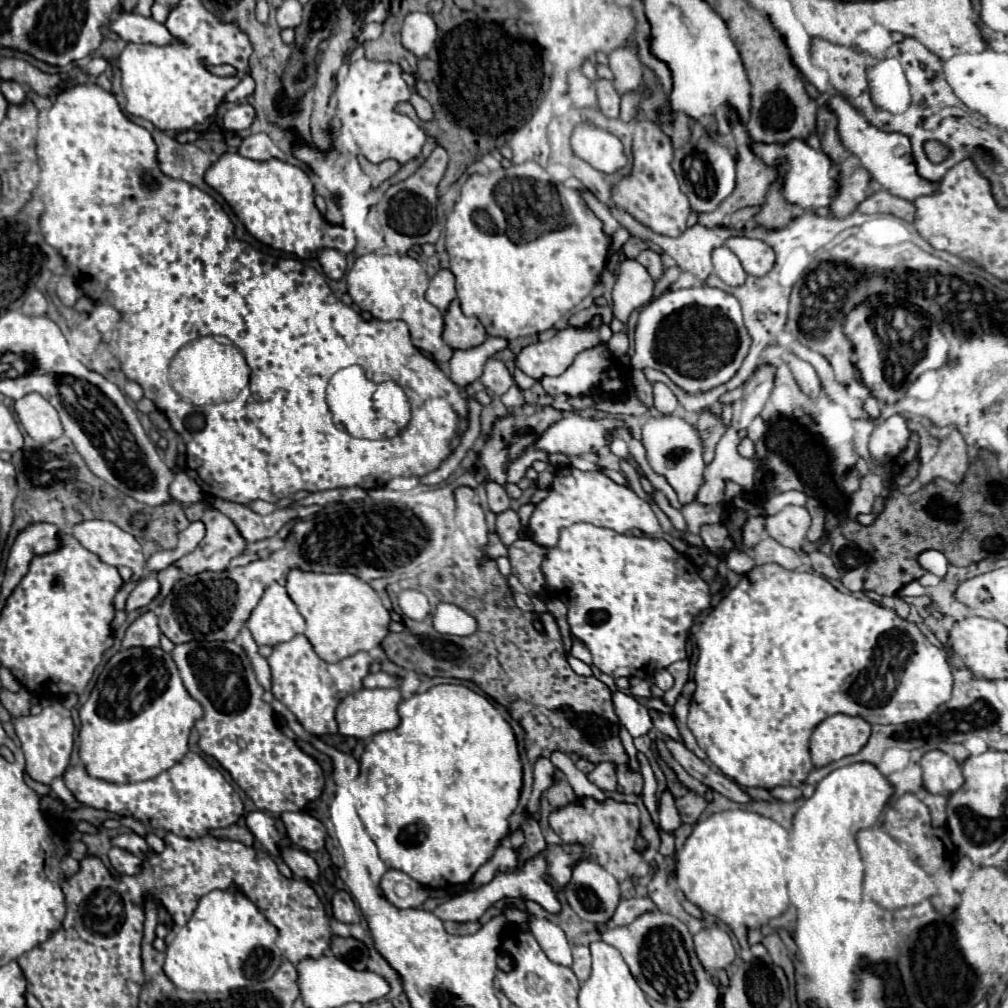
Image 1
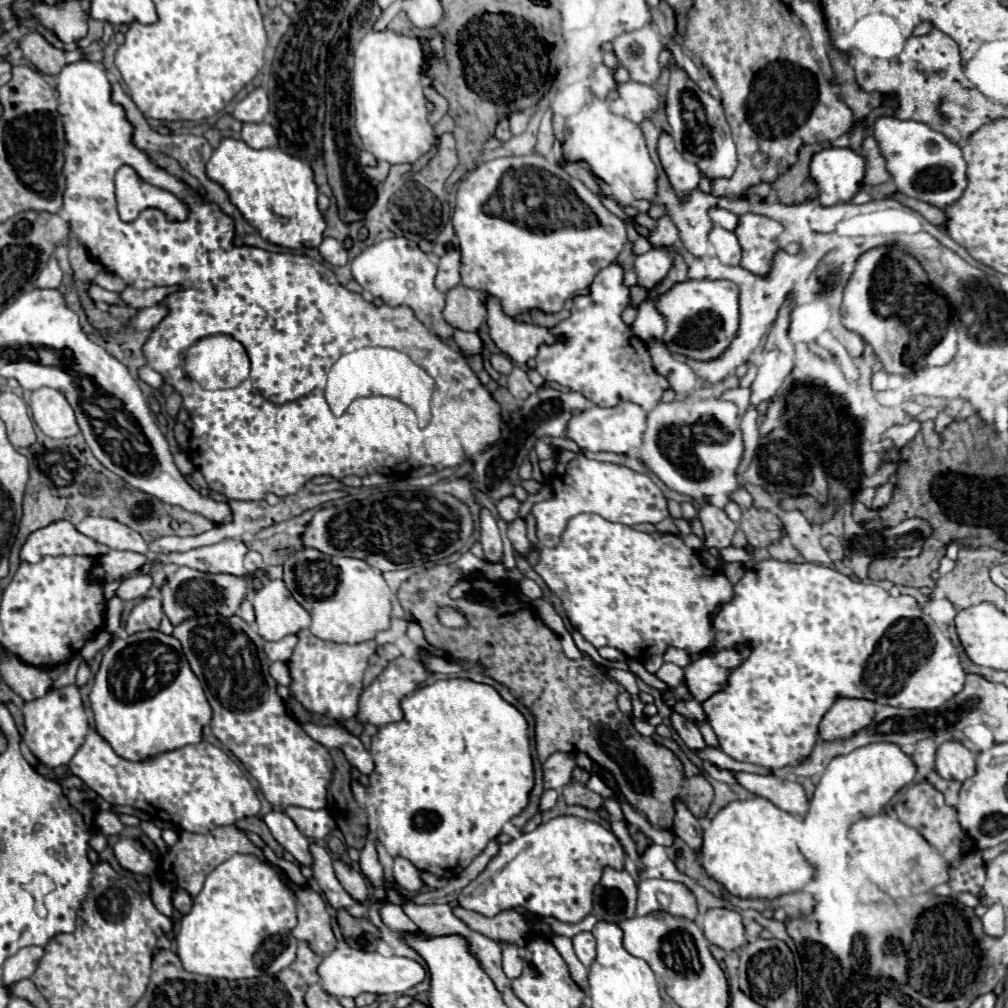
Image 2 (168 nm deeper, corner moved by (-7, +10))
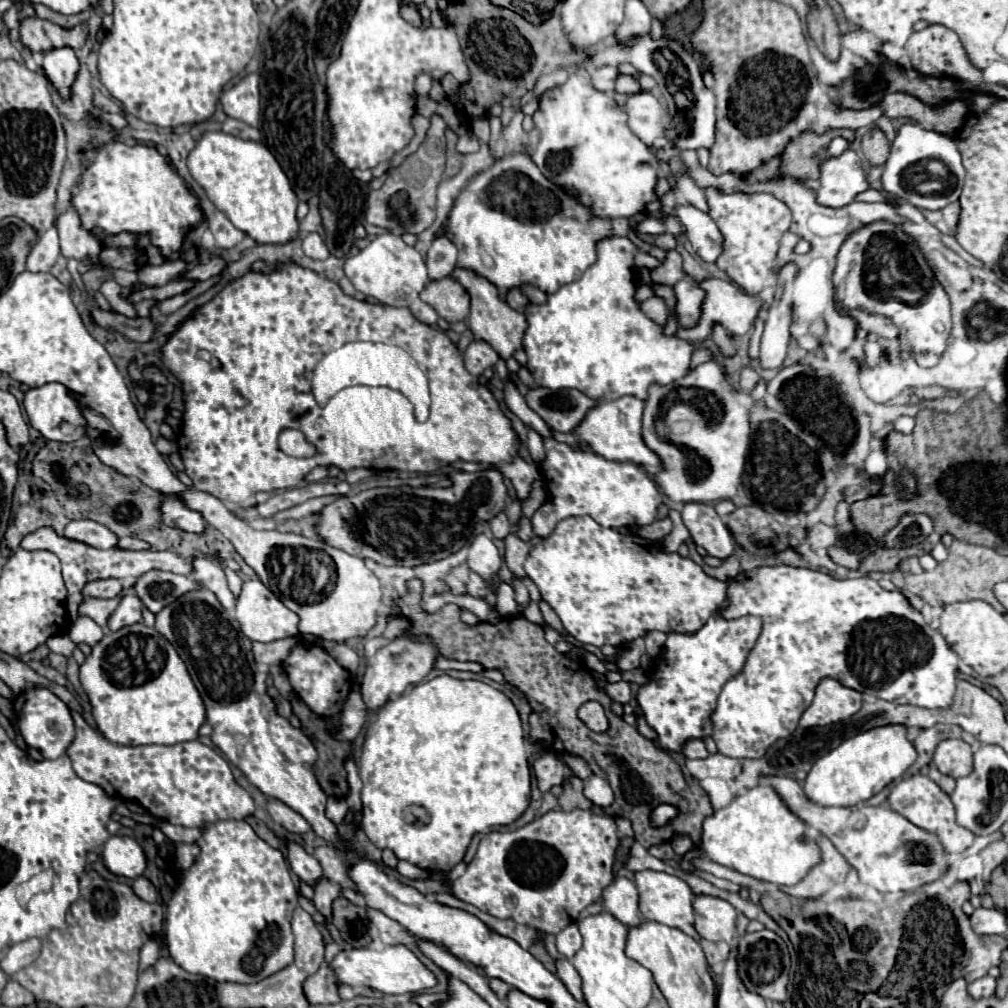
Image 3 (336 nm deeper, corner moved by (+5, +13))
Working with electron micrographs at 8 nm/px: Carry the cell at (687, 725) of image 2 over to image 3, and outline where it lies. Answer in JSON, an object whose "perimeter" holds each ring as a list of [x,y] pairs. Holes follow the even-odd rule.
{"perimeter":[[[702,740],[686,742],[686,744],[684,744],[684,748],[682,748],[682,754],[684,754],[686,758],[708,758],[708,756],[710,756]]]}

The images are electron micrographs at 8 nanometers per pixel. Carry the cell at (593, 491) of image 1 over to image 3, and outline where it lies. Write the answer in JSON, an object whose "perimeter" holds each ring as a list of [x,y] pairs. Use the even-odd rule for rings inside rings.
{"perimeter":[[[544,438],[546,460],[540,464],[542,478],[548,486],[548,500],[532,518],[536,536],[548,538],[554,526],[570,516],[592,516],[600,526],[622,528],[622,526],[646,526],[656,520],[662,494],[654,480],[630,462],[610,462],[590,450],[574,450],[570,444]]]}

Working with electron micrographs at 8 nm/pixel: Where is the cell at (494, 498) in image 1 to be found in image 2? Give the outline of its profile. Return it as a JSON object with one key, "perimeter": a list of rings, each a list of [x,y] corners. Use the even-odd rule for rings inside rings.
{"perimeter":[[[508,495],[508,497],[502,497],[496,501],[496,509],[498,509],[498,515],[504,519],[504,521],[512,521],[518,517],[518,507],[520,507],[520,501],[514,497],[514,495]]]}

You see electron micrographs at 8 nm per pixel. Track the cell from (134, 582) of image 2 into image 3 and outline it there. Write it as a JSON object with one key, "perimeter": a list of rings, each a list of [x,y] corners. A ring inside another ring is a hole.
{"perimeter":[[[108,578],[108,580],[94,580],[94,582],[88,582],[84,588],[82,588],[82,594],[84,596],[92,596],[92,598],[114,598],[122,592],[122,586],[118,580],[114,578]]]}

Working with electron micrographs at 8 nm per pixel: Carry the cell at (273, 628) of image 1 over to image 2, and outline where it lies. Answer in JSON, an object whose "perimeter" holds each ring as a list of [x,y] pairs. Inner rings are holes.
{"perimeter":[[[270,579],[264,589],[252,593],[258,635],[278,641],[310,627],[310,613],[290,595],[282,579]]]}

